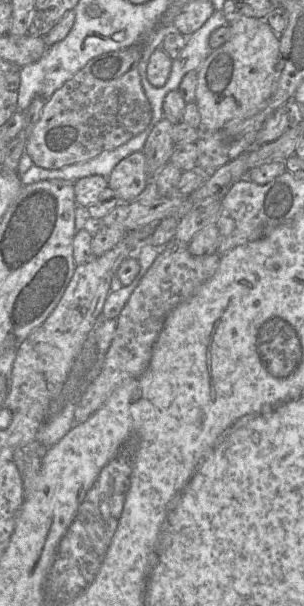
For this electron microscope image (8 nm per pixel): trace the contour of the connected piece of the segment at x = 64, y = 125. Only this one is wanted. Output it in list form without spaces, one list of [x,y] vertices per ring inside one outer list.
[[[139,43],[97,56],[46,100],[25,145],[34,165],[54,170],[81,163],[123,145],[148,127],[153,112],[139,74],[141,55]]]

